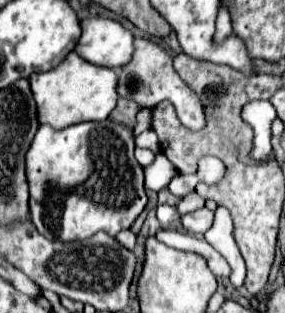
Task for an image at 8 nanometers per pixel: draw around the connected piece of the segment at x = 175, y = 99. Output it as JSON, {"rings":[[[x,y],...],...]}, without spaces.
{"rings":[[[136,38],[134,42],[136,50],[132,56],[132,62],[128,62],[126,66],[120,68],[120,80],[118,80],[118,94],[124,98],[132,98],[138,104],[146,104],[146,106],[156,106],[162,100],[172,102],[180,122],[190,128],[190,130],[200,130],[204,128],[204,112],[202,112],[202,104],[198,100],[198,96],[188,88],[188,84],[178,76],[178,72],[172,66],[172,56],[154,40],[150,38]]]}

